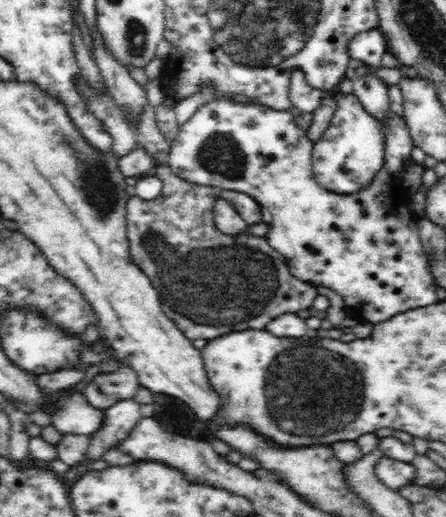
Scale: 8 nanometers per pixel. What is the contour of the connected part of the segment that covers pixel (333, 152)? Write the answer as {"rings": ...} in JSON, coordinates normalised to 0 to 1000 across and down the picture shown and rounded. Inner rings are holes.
{"rings":[[[751,174],[744,190],[756,197],[756,211],[720,269],[704,279],[700,325],[724,366],[783,377],[821,364],[863,321],[865,261],[852,232],[825,221],[791,180]]]}

